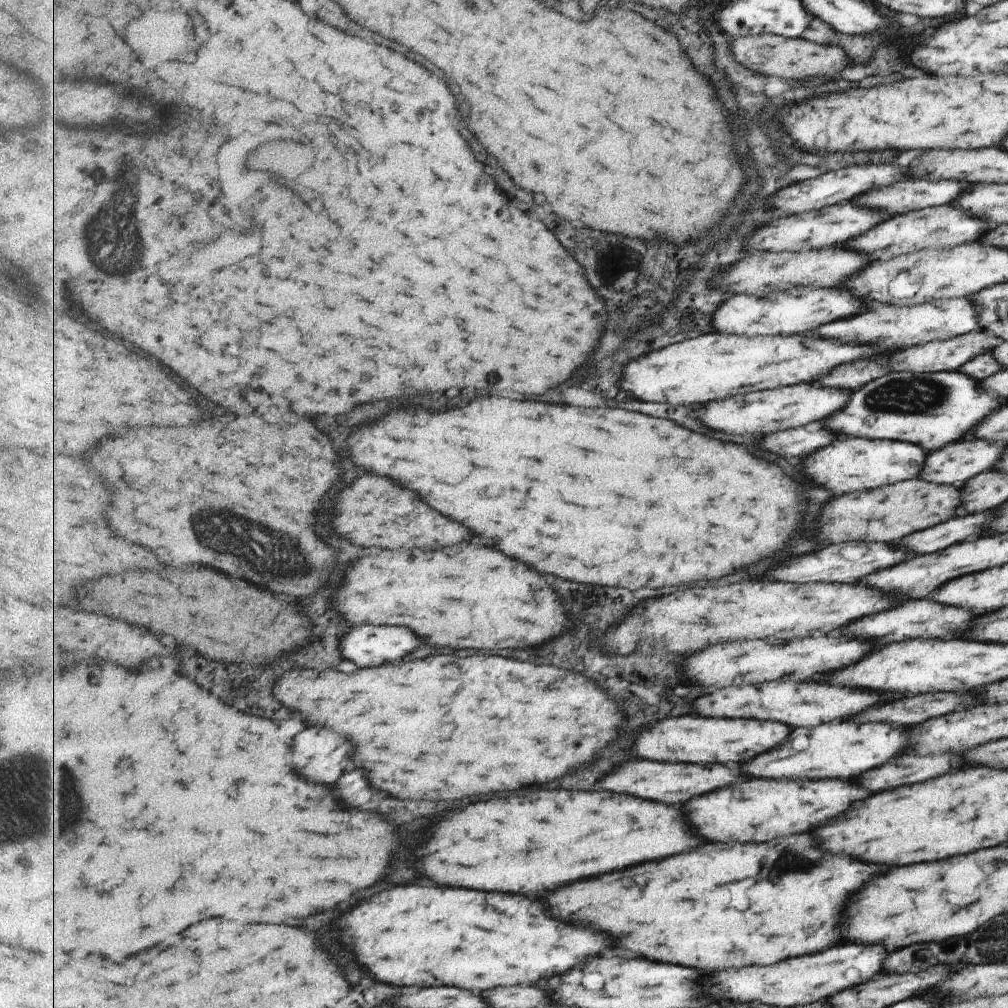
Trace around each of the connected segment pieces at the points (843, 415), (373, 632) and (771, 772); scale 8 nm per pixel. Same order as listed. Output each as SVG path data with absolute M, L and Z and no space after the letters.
M891 371L882 377L876 378L873 381L869 381L866 385L863 385L857 391L853 391L849 398L845 401L845 404L841 409L831 413L829 417L823 419L821 422L817 422L820 426L827 428L829 431L835 434L835 436L849 436L864 439L889 439L892 441L903 441L914 445L919 445L924 451L931 452L949 444L961 440L963 436L967 436L972 431L972 428L991 411L996 411L1000 407L1000 400L993 397L991 394L987 394L983 389L978 386L978 382L972 378L968 378L964 374L957 371L939 371L934 373L896 373Z
M357 626L341 638L341 654L357 666L379 666L413 654L423 640L407 628L397 626Z
M831 722L815 730L797 728L791 738L769 752L759 754L743 766L747 776L769 780L821 780L821 778L855 778L859 772L895 758L905 748L905 730L887 724L851 724Z

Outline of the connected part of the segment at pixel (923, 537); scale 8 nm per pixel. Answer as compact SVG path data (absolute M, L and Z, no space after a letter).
M991 510L962 517L951 517L929 528L908 534L899 540L899 546L911 554L939 552L956 542L967 541L987 532L986 522L990 521L993 513L994 510Z

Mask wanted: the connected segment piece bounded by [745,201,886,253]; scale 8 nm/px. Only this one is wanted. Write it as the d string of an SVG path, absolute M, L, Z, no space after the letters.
M845 201L844 203L829 205L819 210L810 210L806 213L795 214L795 216L785 216L781 220L775 220L771 224L765 224L765 226L761 226L747 240L747 246L745 248L749 252L759 252L759 250L761 252L769 252L769 250L773 250L776 253L785 251L796 253L835 247L874 227L874 224L877 224L885 218L886 216L882 213L858 207L851 201Z

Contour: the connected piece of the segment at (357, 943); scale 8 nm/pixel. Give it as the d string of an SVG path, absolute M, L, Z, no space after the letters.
M407 884L379 892L365 902L359 902L351 912L343 914L335 926L341 932L341 942L349 946L357 962L379 982L399 986L459 986L471 992L491 990L497 986L535 984L555 974L583 964L589 956L601 954L611 946L607 934L599 934L593 928L577 928L563 924L545 914L539 904L531 904L529 898L517 894L477 892L465 888L421 886Z

